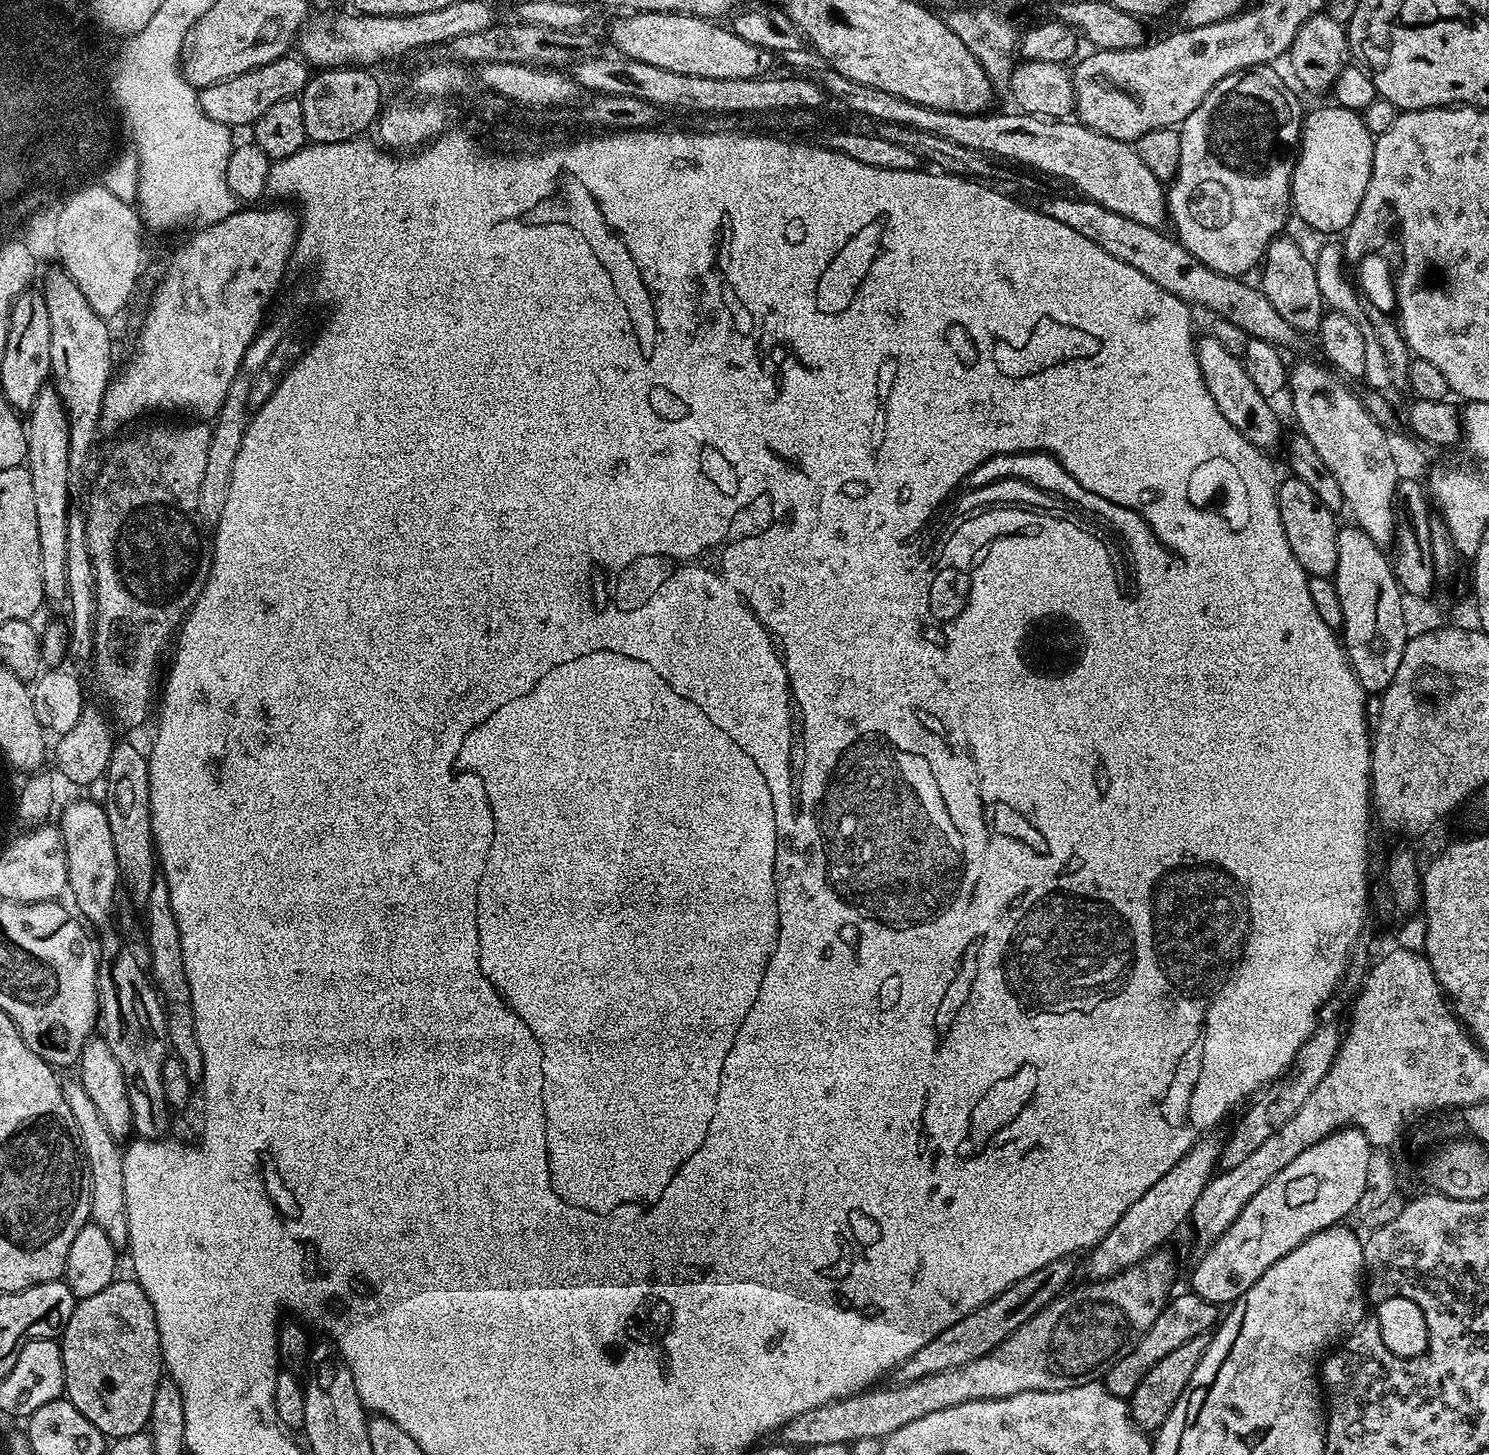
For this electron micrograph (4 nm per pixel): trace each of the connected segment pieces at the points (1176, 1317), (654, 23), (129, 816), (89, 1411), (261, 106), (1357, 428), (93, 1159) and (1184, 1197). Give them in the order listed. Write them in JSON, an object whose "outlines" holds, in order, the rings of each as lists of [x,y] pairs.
{"outlines":[[[[1194,1294],[1187,1295],[1173,1295],[1162,1310],[1162,1314],[1158,1314],[1158,1318],[1154,1318],[1154,1326],[1150,1326],[1150,1330],[1146,1330],[1146,1334],[1140,1339],[1138,1346],[1134,1346],[1134,1350],[1130,1350],[1130,1354],[1126,1354],[1126,1358],[1118,1358],[1118,1362],[1114,1362],[1114,1366],[1110,1366],[1110,1370],[1102,1378],[1102,1382],[1106,1386],[1106,1390],[1110,1390],[1110,1394],[1121,1398],[1131,1398],[1136,1387],[1142,1382],[1142,1378],[1146,1378],[1146,1374],[1150,1374],[1150,1366],[1162,1362],[1162,1358],[1166,1358],[1166,1354],[1170,1354],[1170,1350],[1178,1350],[1178,1346],[1182,1346],[1182,1342],[1195,1336],[1205,1335],[1217,1323],[1217,1305],[1206,1302]]],[[[632,12],[631,14],[624,14],[621,20],[616,20],[612,24],[612,44],[619,55],[629,59],[637,60],[638,62],[650,62],[650,66],[662,66],[662,70],[674,70],[674,74],[698,74],[698,78],[760,78],[769,71],[768,68],[774,60],[773,53],[767,52],[765,48],[754,46],[750,42],[746,42],[742,38],[738,38],[738,34],[732,32],[731,27],[722,25],[712,18],[705,18],[703,16],[690,16],[686,12]]],[[[120,742],[113,743],[112,753],[110,754],[110,762],[108,763],[108,769],[105,770],[103,777],[104,784],[104,800],[102,799],[102,807],[106,814],[106,822],[110,822],[110,839],[114,841],[114,854],[116,855],[116,861],[120,867],[120,878],[123,887],[128,887],[128,892],[137,900],[137,905],[143,906],[148,901],[148,895],[150,894],[150,886],[154,882],[158,872],[158,861],[156,858],[156,850],[152,843],[152,819],[150,818],[150,770],[148,769],[148,757],[143,751],[139,752],[132,744],[120,744]]],[[[117,1278],[112,1281],[106,1290],[98,1290],[98,1294],[90,1294],[90,1298],[77,1300],[74,1314],[70,1314],[70,1322],[64,1327],[58,1343],[62,1350],[62,1366],[64,1367],[64,1396],[86,1418],[86,1422],[94,1422],[94,1426],[105,1436],[105,1438],[115,1438],[117,1436],[129,1436],[145,1431],[150,1418],[150,1406],[154,1406],[154,1390],[158,1390],[158,1382],[162,1379],[162,1361],[160,1359],[160,1339],[158,1338],[158,1322],[154,1314],[154,1306],[150,1306],[150,1298],[142,1290],[142,1286],[137,1284],[135,1279]]],[[[299,55],[279,56],[274,62],[266,62],[266,66],[258,66],[246,74],[238,74],[234,78],[226,78],[217,84],[199,89],[200,105],[206,118],[214,118],[214,122],[222,122],[227,128],[247,129],[255,124],[274,102],[291,100],[299,97],[300,92],[308,84],[310,68]]],[[[1304,358],[1301,364],[1292,364],[1288,378],[1288,388],[1292,392],[1292,412],[1296,415],[1296,424],[1299,435],[1310,438],[1314,450],[1326,462],[1326,467],[1334,473],[1338,486],[1342,486],[1344,503],[1347,511],[1352,511],[1355,527],[1366,530],[1370,538],[1381,546],[1393,543],[1396,534],[1396,486],[1398,477],[1394,462],[1390,458],[1387,440],[1389,433],[1386,428],[1374,420],[1363,405],[1361,397],[1347,388],[1345,381],[1329,367],[1315,364],[1314,361]]],[[[79,1078],[65,1079],[60,1085],[62,1098],[66,1098],[66,1106],[70,1106],[70,1114],[74,1114],[74,1126],[78,1137],[78,1147],[86,1165],[86,1182],[90,1186],[91,1223],[97,1224],[110,1238],[117,1250],[128,1247],[128,1223],[124,1213],[124,1179],[122,1178],[122,1148],[117,1137],[106,1130],[106,1122],[102,1122],[102,1114],[98,1114],[90,1094],[86,1094],[86,1086],[82,1086]]],[[[1208,1134],[1197,1140],[1175,1166],[1166,1170],[1166,1174],[1162,1174],[1162,1178],[1158,1178],[1158,1182],[1154,1182],[1154,1186],[1150,1186],[1150,1190],[1146,1190],[1146,1194],[1142,1194],[1142,1198],[1118,1218],[1118,1222],[1114,1222],[1114,1226],[1087,1253],[1084,1272],[1088,1280],[1105,1280],[1137,1264],[1152,1252],[1163,1249],[1167,1245],[1164,1243],[1183,1224],[1185,1227],[1189,1223],[1194,1202],[1198,1202],[1202,1190],[1206,1190],[1220,1163],[1222,1144],[1214,1137]]]]}

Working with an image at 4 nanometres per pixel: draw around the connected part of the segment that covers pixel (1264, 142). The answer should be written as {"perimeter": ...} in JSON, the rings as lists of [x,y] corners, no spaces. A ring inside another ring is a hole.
{"perimeter":[[[1272,66],[1246,68],[1222,78],[1198,102],[1198,110],[1178,128],[1182,158],[1178,158],[1176,176],[1166,188],[1168,220],[1176,227],[1174,236],[1180,245],[1218,274],[1247,277],[1247,272],[1263,261],[1272,240],[1288,227],[1292,212],[1292,171],[1306,112],[1300,109],[1299,98],[1274,69]]]}

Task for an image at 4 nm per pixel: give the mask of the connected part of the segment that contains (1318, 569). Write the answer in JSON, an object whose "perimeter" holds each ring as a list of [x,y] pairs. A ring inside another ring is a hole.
{"perimeter":[[[1295,478],[1281,479],[1276,489],[1278,510],[1282,530],[1286,530],[1286,542],[1290,542],[1290,550],[1294,550],[1294,558],[1298,558],[1298,566],[1309,576],[1335,577],[1338,566],[1338,520],[1337,513],[1332,512],[1306,486],[1306,482]]]}

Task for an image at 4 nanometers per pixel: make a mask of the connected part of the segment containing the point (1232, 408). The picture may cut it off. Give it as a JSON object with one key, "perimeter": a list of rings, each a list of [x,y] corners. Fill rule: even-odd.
{"perimeter":[[[1211,334],[1195,341],[1198,366],[1202,370],[1202,378],[1206,382],[1206,390],[1210,390],[1210,398],[1214,398],[1218,410],[1222,410],[1222,418],[1234,426],[1234,430],[1243,432],[1244,436],[1255,448],[1269,450],[1280,440],[1280,420],[1272,409],[1273,401],[1269,397],[1258,394],[1254,382],[1250,382],[1250,374],[1246,374],[1241,357],[1230,354],[1222,343]]]}

